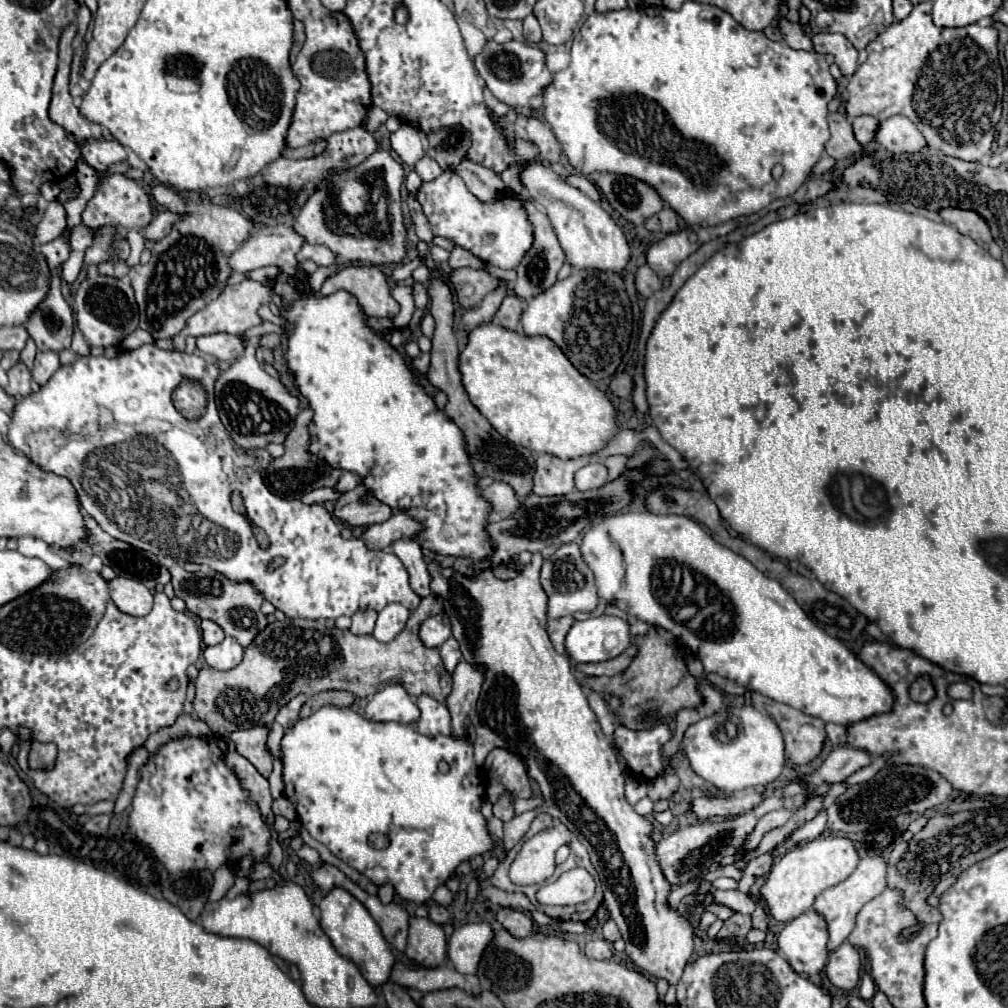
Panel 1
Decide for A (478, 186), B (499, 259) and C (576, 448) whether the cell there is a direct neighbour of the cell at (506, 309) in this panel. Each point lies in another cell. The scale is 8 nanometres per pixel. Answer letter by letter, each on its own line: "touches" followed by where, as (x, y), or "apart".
A: apart
B: apart
C: touches (506, 327)

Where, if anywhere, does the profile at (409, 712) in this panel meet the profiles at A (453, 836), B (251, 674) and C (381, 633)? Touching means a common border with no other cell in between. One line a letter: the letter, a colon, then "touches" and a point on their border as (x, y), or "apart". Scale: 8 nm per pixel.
A: touches (386, 721)
B: touches (389, 685)
C: apart

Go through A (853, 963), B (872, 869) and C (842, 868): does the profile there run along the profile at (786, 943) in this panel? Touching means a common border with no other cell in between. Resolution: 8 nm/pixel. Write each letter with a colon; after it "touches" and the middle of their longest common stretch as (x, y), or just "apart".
A: touches (826, 962)
B: touches (826, 925)
C: touches (800, 914)

